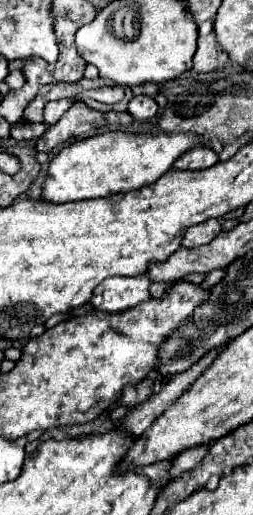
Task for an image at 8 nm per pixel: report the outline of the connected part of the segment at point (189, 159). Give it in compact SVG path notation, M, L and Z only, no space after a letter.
M195 148L193 152L185 152L185 156L181 156L173 168L175 170L203 170L203 168L211 168L213 164L217 164L217 154L211 148Z

